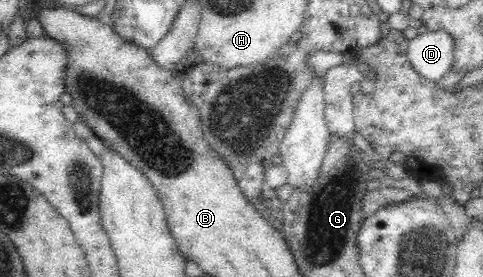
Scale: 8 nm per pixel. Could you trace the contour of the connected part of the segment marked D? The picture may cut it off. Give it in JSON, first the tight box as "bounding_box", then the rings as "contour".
{"bounding_box":[407,30,453,83],"contour":[[[444,30],[427,31],[409,41],[407,57],[420,76],[436,83],[452,66],[453,39]]]}

